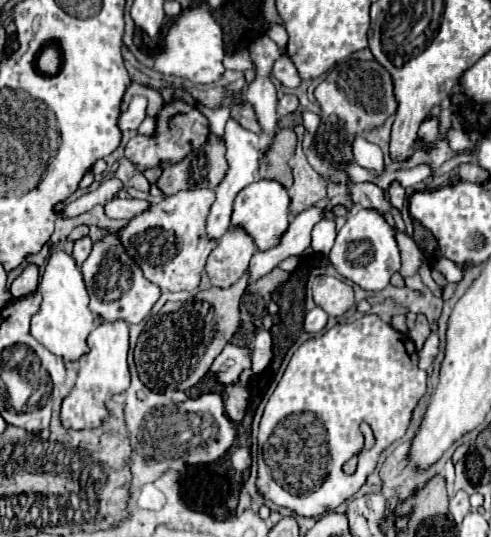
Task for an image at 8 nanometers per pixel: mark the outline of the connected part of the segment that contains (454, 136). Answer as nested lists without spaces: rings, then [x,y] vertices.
[[[450,129],[446,137],[448,137],[448,141],[450,141],[450,147],[452,147],[454,151],[458,151],[458,153],[464,153],[466,149],[474,147],[474,145],[470,143],[470,139],[464,135],[462,129]]]

